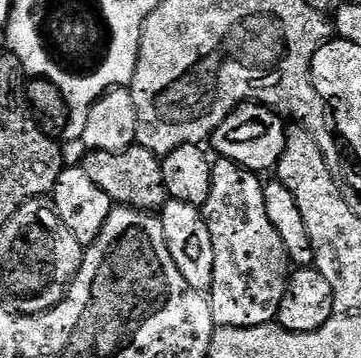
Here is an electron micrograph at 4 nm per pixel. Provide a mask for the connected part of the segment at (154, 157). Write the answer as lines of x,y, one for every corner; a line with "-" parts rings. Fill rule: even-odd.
135,144
122,151
98,151
93,149
85,152
82,167
89,179
94,179
106,195
117,205
131,205
133,209
145,211
163,210
169,200
166,183
162,179
162,160
154,151

